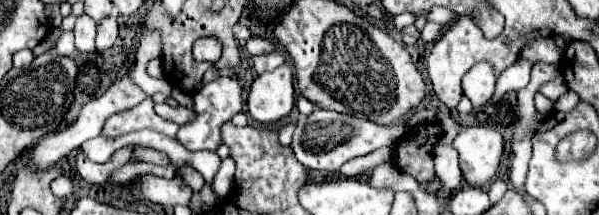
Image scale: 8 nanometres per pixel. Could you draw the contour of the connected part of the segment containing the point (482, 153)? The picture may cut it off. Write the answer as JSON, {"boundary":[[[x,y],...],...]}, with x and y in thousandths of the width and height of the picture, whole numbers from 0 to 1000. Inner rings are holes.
{"boundary":[[[783,591],[770,609],[760,656],[766,702],[773,833],[786,870],[810,870],[830,823],[840,740],[840,637],[823,591]]]}

